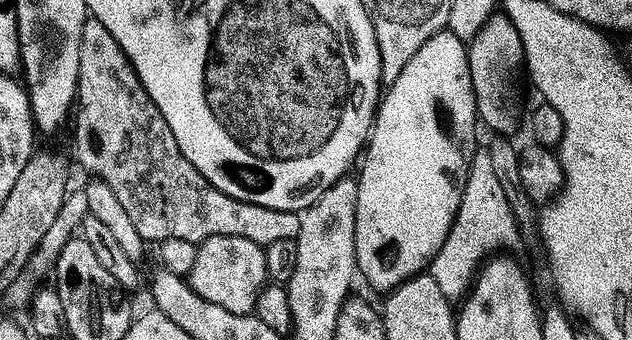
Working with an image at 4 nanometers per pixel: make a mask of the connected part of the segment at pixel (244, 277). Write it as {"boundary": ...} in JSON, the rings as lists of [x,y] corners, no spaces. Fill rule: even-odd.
{"boundary":[[[210,237],[209,240],[200,244],[197,249],[197,261],[193,271],[187,275],[189,285],[202,297],[202,301],[210,301],[210,305],[218,305],[226,309],[226,313],[235,315],[251,315],[258,305],[258,297],[269,286],[268,259],[265,248],[259,247],[253,241],[243,240],[242,237]]]}

